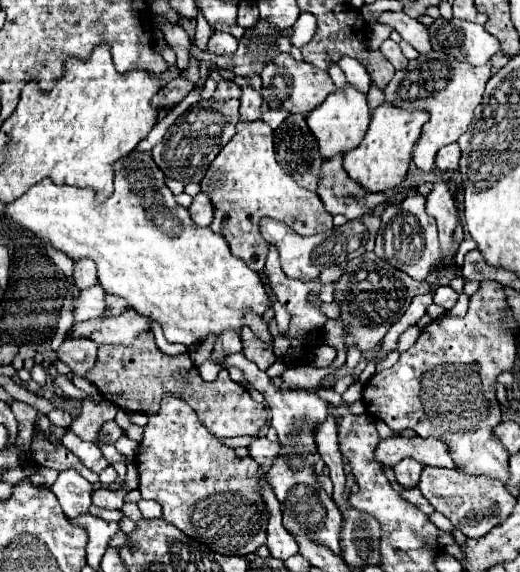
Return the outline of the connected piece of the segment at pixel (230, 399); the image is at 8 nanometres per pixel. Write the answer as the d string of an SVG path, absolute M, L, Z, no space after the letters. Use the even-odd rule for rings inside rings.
M151 332L142 333L129 346L122 344L100 346L98 354L100 356L86 378L104 394L106 400L120 406L126 412L156 414L160 410L160 400L164 398L164 394L172 394L188 402L196 410L200 422L214 436L256 438L260 436L260 430L268 420L264 404L254 402L242 384L232 382L228 370L222 368L214 382L204 382L190 356L162 354Z

